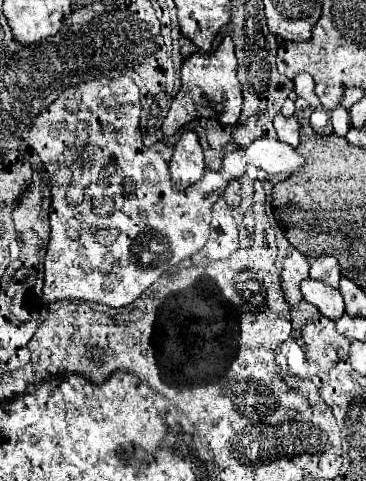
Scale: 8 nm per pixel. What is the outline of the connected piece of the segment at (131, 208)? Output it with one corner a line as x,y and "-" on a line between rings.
118,76
118,78
98,78
98,80
90,80
90,82
82,82
76,86
76,96
68,96
68,92
64,92
50,108
48,112
44,112
42,116
36,118
36,124
30,130
30,140
32,140
32,148
34,152
40,156
48,176
50,176
50,184
52,184
52,208
50,208
50,242
46,248
46,260
44,260
44,292
42,292
42,300
44,302
54,302
54,300
90,300
90,302
98,302
98,304
106,304
112,308
120,308
120,306
128,306
130,302
134,302
150,284
156,282
158,276
162,276
164,272
168,272
170,268
174,268
180,260
190,258
192,254
196,254
208,240
210,234
210,208
212,204
220,198
220,194
224,192
226,184
238,176
242,176
246,172
246,166
252,164
268,174
296,174
300,170
304,170
304,160
300,158
300,154
296,154
296,150
290,144
284,144
280,140
270,140
270,138
260,138
254,140
248,148
244,150
236,150
236,152
228,152
222,160
222,170
220,172
206,172
192,188
186,188
182,192
176,192
168,182
166,182
166,162
162,160
162,156
150,148
144,146
142,142
142,132
138,126
140,120
140,92
138,86
134,84
132,78
128,76

